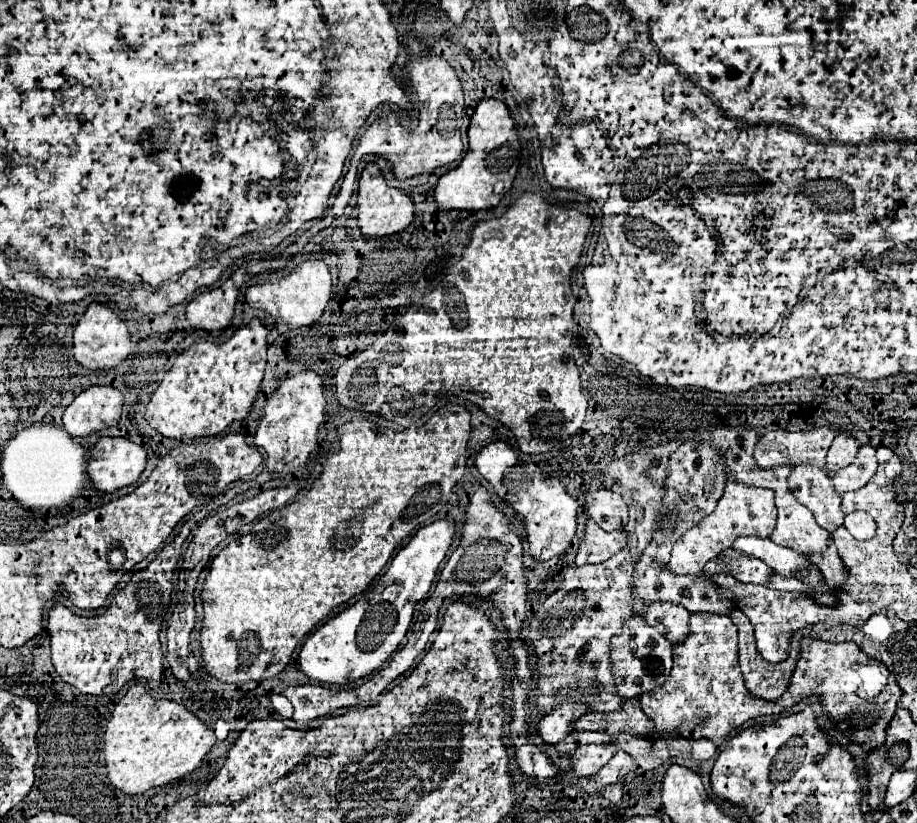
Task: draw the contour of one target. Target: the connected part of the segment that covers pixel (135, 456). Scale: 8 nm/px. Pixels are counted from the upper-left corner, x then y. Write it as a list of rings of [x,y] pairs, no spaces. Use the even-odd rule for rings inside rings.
[[[102,437],[92,449],[88,475],[100,493],[134,485],[146,467],[146,451],[122,437]]]

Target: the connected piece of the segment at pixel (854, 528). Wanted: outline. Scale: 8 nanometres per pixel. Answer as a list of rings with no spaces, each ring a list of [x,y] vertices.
[[[854,511],[850,515],[846,515],[844,519],[844,527],[856,537],[856,539],[872,539],[876,533],[876,523],[874,519],[866,513],[866,511]]]

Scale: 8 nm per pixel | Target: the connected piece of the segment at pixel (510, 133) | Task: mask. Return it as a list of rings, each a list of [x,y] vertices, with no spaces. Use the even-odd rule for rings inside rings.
[[[482,99],[468,127],[470,149],[462,163],[444,173],[436,185],[436,203],[444,209],[492,209],[500,203],[518,171],[520,141],[506,103],[498,99]]]

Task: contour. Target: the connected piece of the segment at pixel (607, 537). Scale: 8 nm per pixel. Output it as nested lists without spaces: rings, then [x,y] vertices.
[[[592,519],[586,521],[584,539],[576,553],[576,565],[602,563],[626,547],[626,531],[604,531]]]

